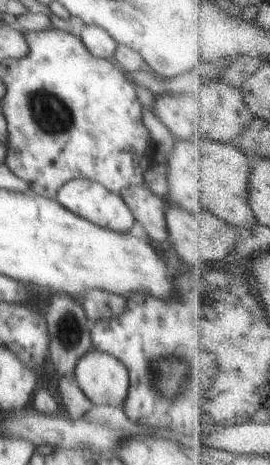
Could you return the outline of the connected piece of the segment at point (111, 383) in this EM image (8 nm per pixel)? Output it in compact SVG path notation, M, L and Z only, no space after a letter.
M98 349L88 351L77 360L72 375L94 405L122 408L130 386L129 372L123 360Z

